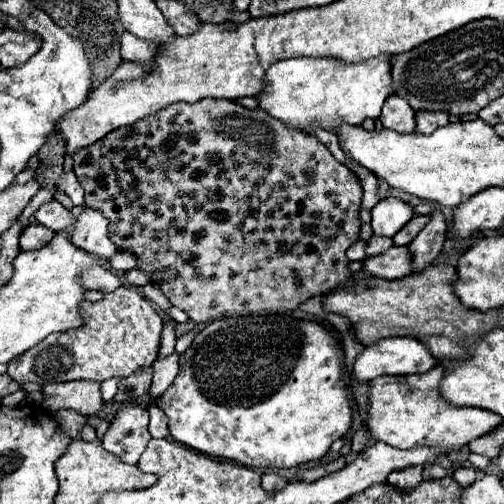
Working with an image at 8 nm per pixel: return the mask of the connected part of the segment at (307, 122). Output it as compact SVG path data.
M388 55L346 63L334 57L294 57L274 63L266 71L266 91L258 95L260 107L282 123L308 131L312 123L334 131L340 123L362 125L364 119L378 119L384 101L394 93L392 63Z

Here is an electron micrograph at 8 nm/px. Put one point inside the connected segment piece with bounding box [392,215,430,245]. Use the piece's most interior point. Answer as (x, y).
(412, 229)

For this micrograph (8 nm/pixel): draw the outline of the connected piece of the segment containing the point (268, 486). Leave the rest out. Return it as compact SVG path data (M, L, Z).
M272 473L262 475L262 487L264 487L268 493L282 489L286 483L288 483L288 481L286 481L286 479L282 479L280 475L272 475Z

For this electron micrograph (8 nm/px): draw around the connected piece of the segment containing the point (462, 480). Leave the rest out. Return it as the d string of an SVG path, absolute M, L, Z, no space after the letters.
M458 467L452 477L454 477L454 481L456 481L460 487L468 487L470 483L474 483L474 479L478 477L478 473L476 473L474 467Z

